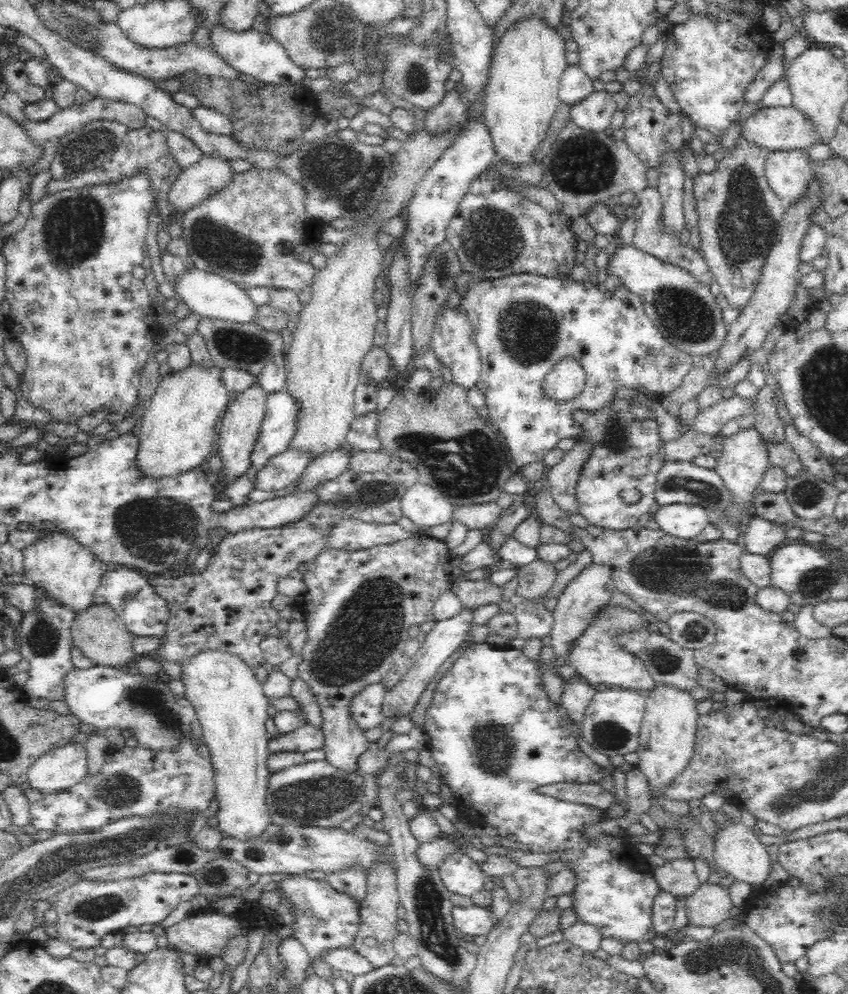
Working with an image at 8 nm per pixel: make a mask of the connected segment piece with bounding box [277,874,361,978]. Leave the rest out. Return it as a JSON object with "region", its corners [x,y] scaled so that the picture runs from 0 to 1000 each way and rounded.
{"region":[[[338,880],[327,891],[333,894],[337,903],[344,907],[347,920],[346,942],[360,953],[366,967],[361,972],[361,984],[370,982],[369,970],[373,967],[382,967],[381,962],[394,955],[415,954],[423,937],[426,922],[423,921],[421,908],[408,899],[397,897],[386,889],[383,885],[370,885],[356,880]]]}

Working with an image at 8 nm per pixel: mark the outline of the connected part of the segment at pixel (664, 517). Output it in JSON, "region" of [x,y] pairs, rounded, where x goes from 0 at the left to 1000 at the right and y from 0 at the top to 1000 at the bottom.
{"region":[[[800,505],[797,507],[781,508],[772,517],[777,531],[785,537],[804,541],[818,542],[835,527],[836,513],[824,507]]]}

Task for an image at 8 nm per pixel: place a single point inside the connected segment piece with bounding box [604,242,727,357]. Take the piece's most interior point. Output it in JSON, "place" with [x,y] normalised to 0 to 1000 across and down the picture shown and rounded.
{"place":[808,313]}

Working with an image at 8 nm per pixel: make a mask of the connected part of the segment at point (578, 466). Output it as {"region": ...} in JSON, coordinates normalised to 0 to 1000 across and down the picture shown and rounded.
{"region":[[[682,444],[658,467],[644,472],[642,480],[646,485],[651,501],[667,519],[683,517],[678,489],[682,475],[686,473],[686,467],[691,465],[693,457],[696,457],[696,448]]]}

